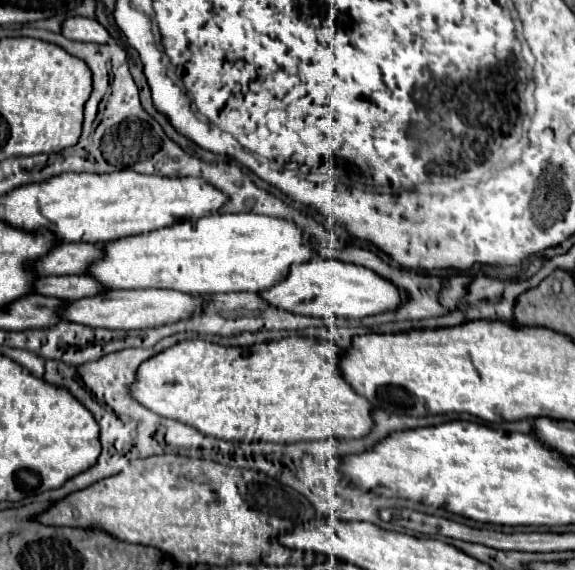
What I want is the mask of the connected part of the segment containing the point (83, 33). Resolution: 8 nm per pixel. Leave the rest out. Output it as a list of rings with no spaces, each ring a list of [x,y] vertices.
[[[70,17],[62,25],[62,35],[72,41],[82,41],[82,43],[98,43],[106,45],[110,43],[110,33],[106,27],[102,27],[96,19],[86,19],[86,17]]]

